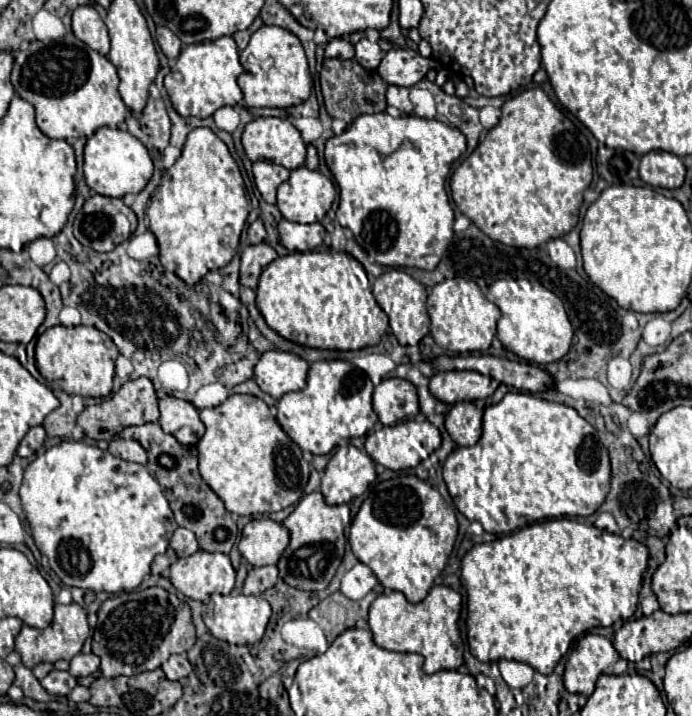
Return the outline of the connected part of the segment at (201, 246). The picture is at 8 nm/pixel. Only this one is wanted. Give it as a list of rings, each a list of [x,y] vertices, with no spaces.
[[[194,128],[186,138],[182,156],[172,168],[165,171],[163,181],[156,188],[148,208],[150,232],[156,236],[162,266],[180,276],[180,280],[184,280],[188,286],[198,284],[210,270],[226,266],[238,252],[240,232],[246,224],[248,212],[250,198],[246,196],[240,168],[230,156],[226,144],[210,128]]]

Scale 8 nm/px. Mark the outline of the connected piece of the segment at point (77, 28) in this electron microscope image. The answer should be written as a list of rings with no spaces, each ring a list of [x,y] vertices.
[[[78,6],[72,14],[72,32],[78,40],[100,52],[102,56],[110,50],[110,38],[106,24],[98,16],[94,6]]]

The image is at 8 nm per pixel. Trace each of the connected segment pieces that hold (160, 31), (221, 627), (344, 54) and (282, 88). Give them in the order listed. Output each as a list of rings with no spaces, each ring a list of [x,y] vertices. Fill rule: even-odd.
[[[164,26],[156,28],[156,40],[158,40],[158,46],[162,48],[162,52],[166,54],[168,60],[174,60],[180,54],[182,44],[180,44],[180,38],[172,30],[168,30]]]
[[[212,594],[210,602],[206,604],[204,610],[204,624],[208,630],[224,642],[234,642],[234,644],[256,644],[262,640],[266,624],[270,620],[270,604],[264,598],[258,596],[222,596],[222,594]]]
[[[334,38],[328,42],[324,55],[325,58],[352,59],[354,58],[354,46],[346,38]]]
[[[260,26],[252,34],[246,50],[240,54],[240,62],[246,70],[238,76],[238,86],[244,94],[244,104],[254,106],[254,108],[264,108],[264,106],[290,108],[290,106],[298,106],[298,104],[308,100],[310,90],[312,90],[308,62],[306,62],[306,54],[304,54],[300,40],[296,36],[292,36],[292,32],[277,26]],[[248,54],[254,54],[256,58],[268,58],[270,56],[270,58],[274,58],[274,66],[266,72],[256,68],[256,66],[250,66],[246,62]]]

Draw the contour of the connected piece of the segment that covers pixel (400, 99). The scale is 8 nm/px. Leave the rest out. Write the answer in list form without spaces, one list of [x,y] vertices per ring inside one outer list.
[[[388,86],[386,102],[388,102],[388,106],[394,106],[400,112],[406,112],[406,114],[410,114],[412,108],[414,108],[410,98],[408,98],[408,88],[400,88],[400,86]]]

